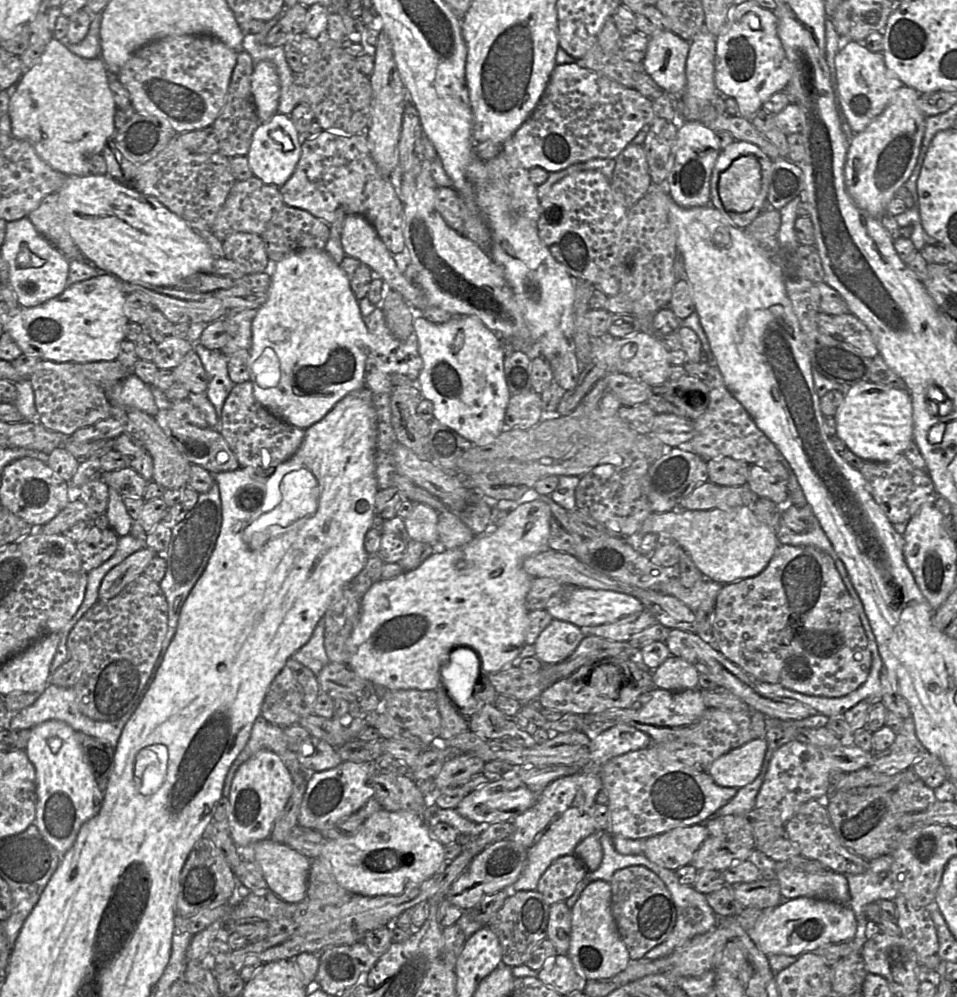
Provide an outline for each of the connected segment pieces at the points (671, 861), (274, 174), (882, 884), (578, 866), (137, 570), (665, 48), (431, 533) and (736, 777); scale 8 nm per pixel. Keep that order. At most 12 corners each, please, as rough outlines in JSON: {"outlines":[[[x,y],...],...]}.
{"outlines":[[[701,824],[645,840],[643,855],[676,871],[708,836]],[[275,113],[255,129],[253,175],[281,187],[301,156],[289,115]],[[891,855],[869,861],[861,874],[844,874],[858,939],[867,940],[865,905],[893,900]],[[559,857],[536,890],[550,906],[566,901],[588,869]],[[144,547],[113,567],[97,602],[118,595],[157,555]],[[664,29],[649,37],[645,73],[678,100],[688,41]],[[415,503],[404,519],[409,539],[438,543],[438,512]],[[755,738],[717,758],[716,784],[742,788],[756,779],[767,751]]]}

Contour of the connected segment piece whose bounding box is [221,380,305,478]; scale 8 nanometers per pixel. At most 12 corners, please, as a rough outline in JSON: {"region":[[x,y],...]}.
{"region":[[235,384],[221,434],[260,478],[293,456],[305,430]]}

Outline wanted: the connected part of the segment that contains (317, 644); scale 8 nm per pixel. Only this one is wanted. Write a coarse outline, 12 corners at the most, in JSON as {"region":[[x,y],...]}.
{"region":[[321,618],[308,642],[291,657],[317,676],[330,662]]}

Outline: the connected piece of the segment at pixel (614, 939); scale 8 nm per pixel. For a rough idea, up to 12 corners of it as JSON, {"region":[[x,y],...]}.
{"region":[[591,882],[571,909],[566,955],[587,981],[629,963],[611,885]]}

